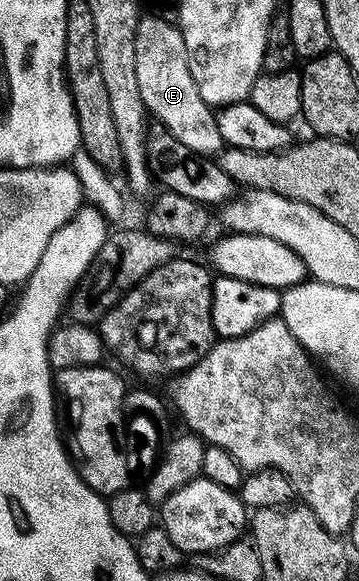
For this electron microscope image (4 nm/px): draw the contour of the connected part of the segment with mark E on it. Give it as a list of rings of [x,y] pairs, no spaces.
[[[142,16],[136,28],[136,81],[140,83],[140,96],[146,105],[147,115],[152,116],[157,125],[163,126],[180,144],[192,148],[194,154],[217,156],[222,153],[224,143],[218,127],[218,115],[200,96],[196,80],[188,68],[188,48],[184,48],[184,36],[173,22],[165,22],[153,16]]]

